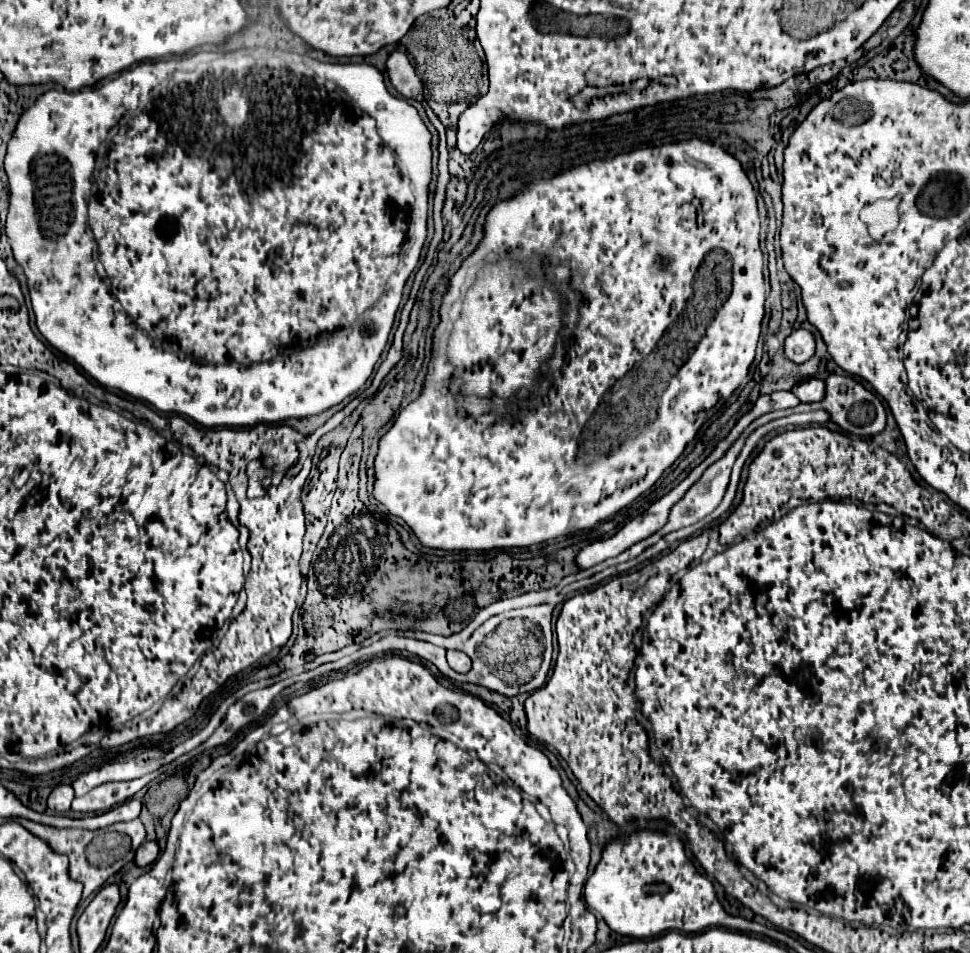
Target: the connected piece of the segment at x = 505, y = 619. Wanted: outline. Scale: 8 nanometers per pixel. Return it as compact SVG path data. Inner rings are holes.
M541 603L541 605L533 605L533 607L505 611L501 615L495 615L495 617L487 619L483 625L479 625L473 631L471 639L467 639L467 641L463 641L461 637L449 637L453 641L453 645L457 645L455 649L463 649L473 661L471 671L465 673L463 679L455 679L455 681L475 683L475 685L487 687L491 691L503 693L507 697L521 695L521 693L531 693L531 691L539 689L547 681L547 673L549 673L549 667L551 667L551 653L553 653L551 613L553 613L553 609L555 609L555 603Z

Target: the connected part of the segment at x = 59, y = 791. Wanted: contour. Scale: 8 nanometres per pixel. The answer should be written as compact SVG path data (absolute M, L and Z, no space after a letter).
M59 785L49 795L47 805L49 805L49 809L53 809L57 813L65 813L71 807L73 797L75 797L75 793L73 793L73 787L71 785Z

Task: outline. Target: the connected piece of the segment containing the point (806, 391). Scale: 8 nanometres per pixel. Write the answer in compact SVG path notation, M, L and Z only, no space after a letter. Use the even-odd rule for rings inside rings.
M809 379L809 381L803 381L803 383L795 385L791 391L803 403L813 403L813 401L823 399L823 395L825 395L825 381L821 381L821 379Z

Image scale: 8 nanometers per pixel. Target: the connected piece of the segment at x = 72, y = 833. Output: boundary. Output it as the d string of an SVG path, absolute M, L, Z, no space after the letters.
M29 819L21 821L23 827L27 827L33 835L39 835L41 839L47 839L51 843L51 847L55 847L55 851L63 851L69 857L69 871L71 877L81 881L85 885L83 889L83 899L87 899L93 891L97 891L111 875L115 875L125 863L133 861L137 847L145 841L147 831L141 819L133 819L127 823L115 823L109 829L99 829L101 831L101 857L89 857L89 843L99 835L99 831L87 831L87 829L57 829L51 825L43 825L43 823L35 823Z

